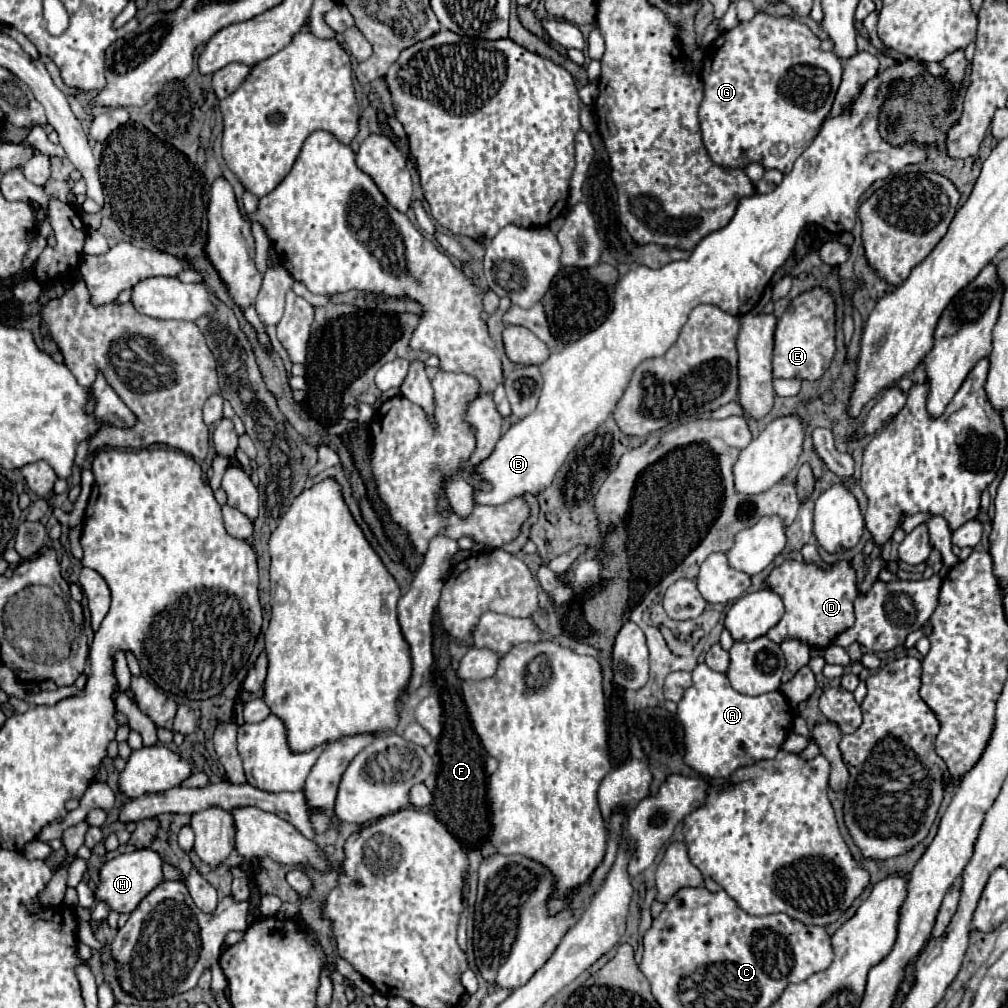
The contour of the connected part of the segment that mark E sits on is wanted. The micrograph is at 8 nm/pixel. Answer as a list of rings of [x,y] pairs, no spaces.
[[[816,286],[798,294],[776,324],[774,378],[818,380],[830,368],[836,354],[836,302],[828,288]]]

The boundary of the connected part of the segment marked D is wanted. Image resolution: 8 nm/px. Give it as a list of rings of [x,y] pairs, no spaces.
[[[786,560],[782,566],[774,568],[768,576],[766,584],[782,598],[786,606],[786,614],[770,634],[766,634],[772,642],[782,642],[788,638],[796,638],[810,646],[826,648],[830,640],[850,628],[854,624],[854,598],[858,594],[856,588],[856,574],[848,562],[836,562],[832,570],[824,572],[814,564],[800,564],[794,560]]]

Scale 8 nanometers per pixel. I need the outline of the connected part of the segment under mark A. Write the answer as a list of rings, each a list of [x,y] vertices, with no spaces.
[[[704,662],[692,670],[692,688],[678,702],[678,718],[684,726],[686,764],[708,778],[730,778],[738,768],[772,760],[792,726],[792,708],[780,690],[746,696],[730,686],[726,674],[710,670]]]

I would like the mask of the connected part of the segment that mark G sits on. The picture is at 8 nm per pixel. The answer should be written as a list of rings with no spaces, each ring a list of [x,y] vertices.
[[[756,12],[748,22],[722,32],[706,50],[700,78],[704,82],[704,100],[700,104],[700,128],[704,146],[722,168],[746,168],[756,162],[788,174],[800,154],[814,142],[822,122],[832,110],[840,80],[842,58],[832,50],[820,50],[820,38],[800,20],[792,16],[772,16]]]

